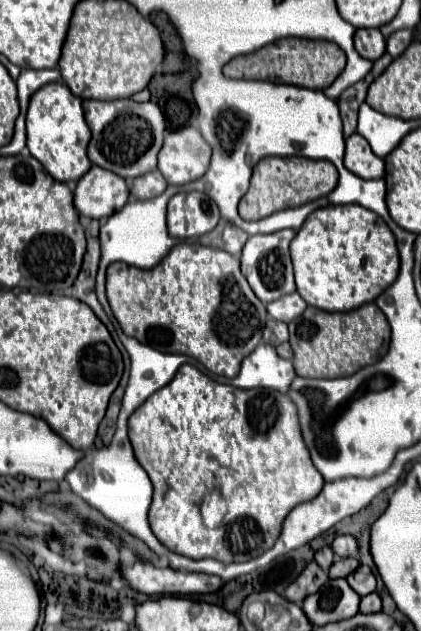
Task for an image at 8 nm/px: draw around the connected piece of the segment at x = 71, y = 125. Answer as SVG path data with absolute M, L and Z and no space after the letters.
M49 83L43 85L29 101L27 111L27 147L31 155L49 171L57 181L77 181L85 171L89 171L91 161L87 157L87 143L91 131L83 117L81 99L75 97L67 85Z

